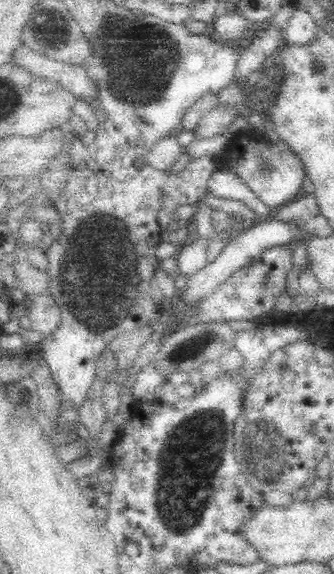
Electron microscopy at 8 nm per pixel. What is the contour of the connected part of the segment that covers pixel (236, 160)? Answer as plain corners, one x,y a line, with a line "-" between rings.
248,128
231,141
224,143
222,150
215,172
234,173
234,176
254,194
258,202
264,204
271,213
299,196
306,174
298,155
293,153
283,140
272,142
257,133
254,128

